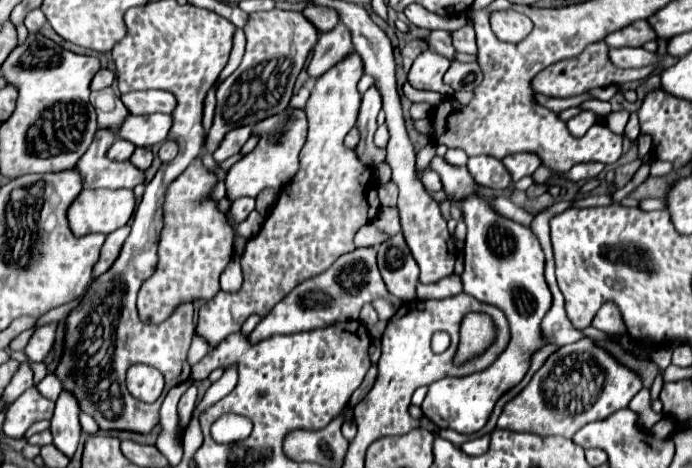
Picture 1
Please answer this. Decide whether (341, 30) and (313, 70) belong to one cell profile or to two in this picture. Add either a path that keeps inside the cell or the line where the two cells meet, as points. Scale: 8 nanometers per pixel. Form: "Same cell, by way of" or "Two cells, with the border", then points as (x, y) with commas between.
Same cell, by way of (332, 52)

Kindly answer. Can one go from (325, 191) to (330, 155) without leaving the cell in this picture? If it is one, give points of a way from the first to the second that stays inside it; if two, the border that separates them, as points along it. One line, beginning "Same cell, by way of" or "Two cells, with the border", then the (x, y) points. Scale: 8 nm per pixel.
Same cell, by way of (331, 187), (334, 161)

